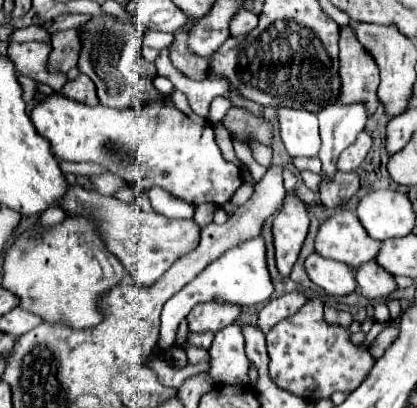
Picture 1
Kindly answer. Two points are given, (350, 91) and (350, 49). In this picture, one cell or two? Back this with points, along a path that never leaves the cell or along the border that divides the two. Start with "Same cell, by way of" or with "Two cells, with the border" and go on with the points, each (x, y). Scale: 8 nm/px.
Same cell, by way of (355, 70)

